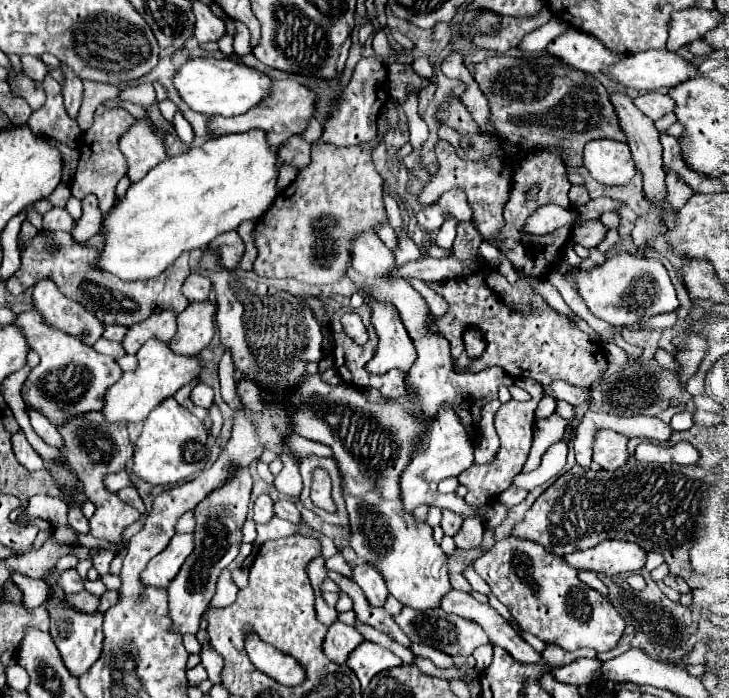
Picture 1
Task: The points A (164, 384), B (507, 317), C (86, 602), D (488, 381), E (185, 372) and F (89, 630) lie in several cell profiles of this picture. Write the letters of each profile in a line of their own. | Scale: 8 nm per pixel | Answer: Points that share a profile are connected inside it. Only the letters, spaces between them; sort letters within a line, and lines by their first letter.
A E
B
C
D
F

